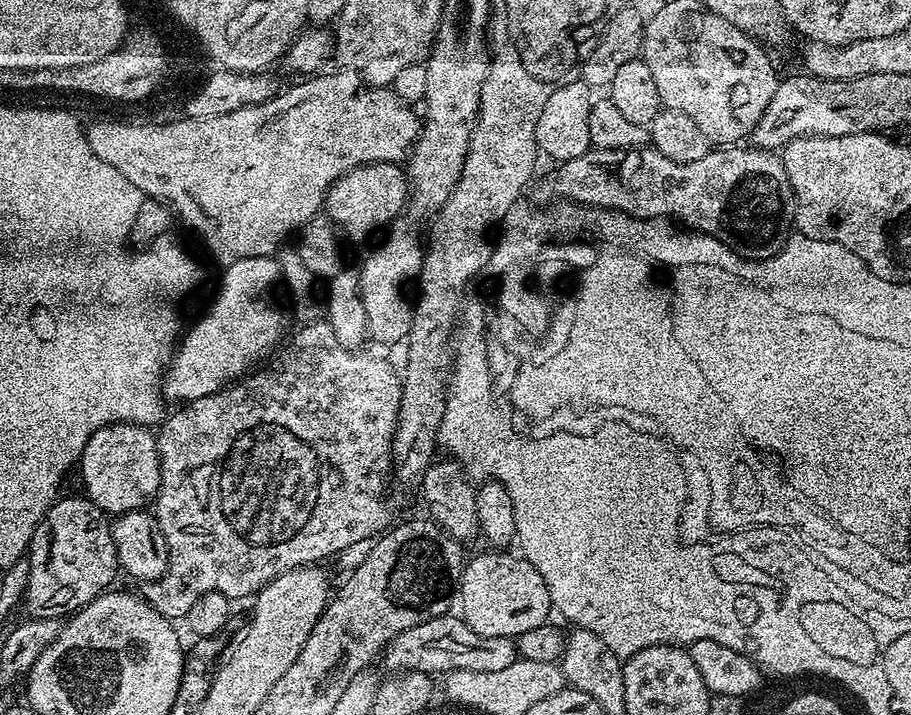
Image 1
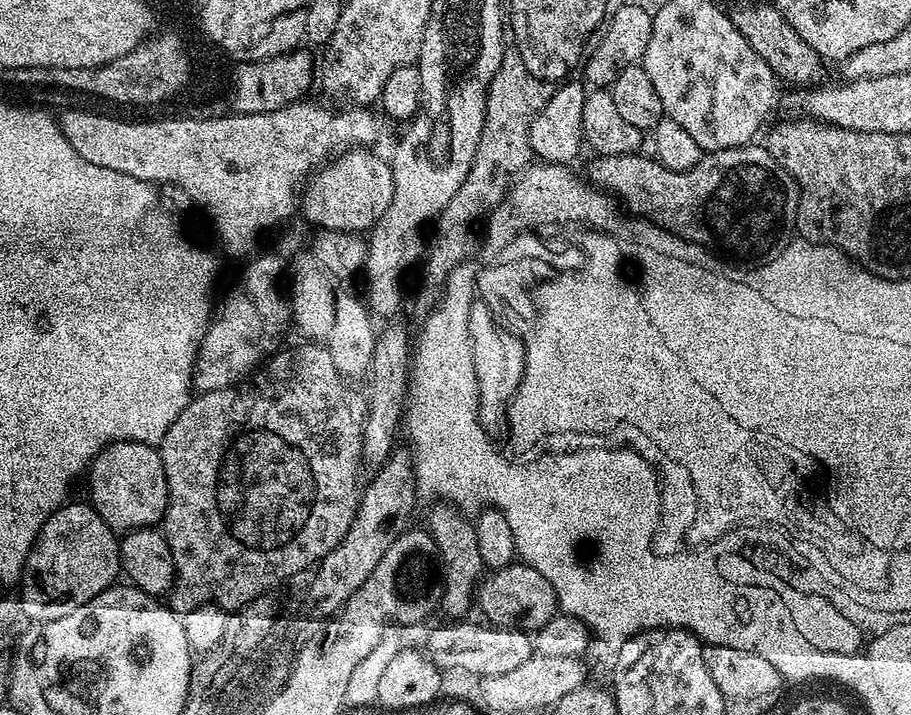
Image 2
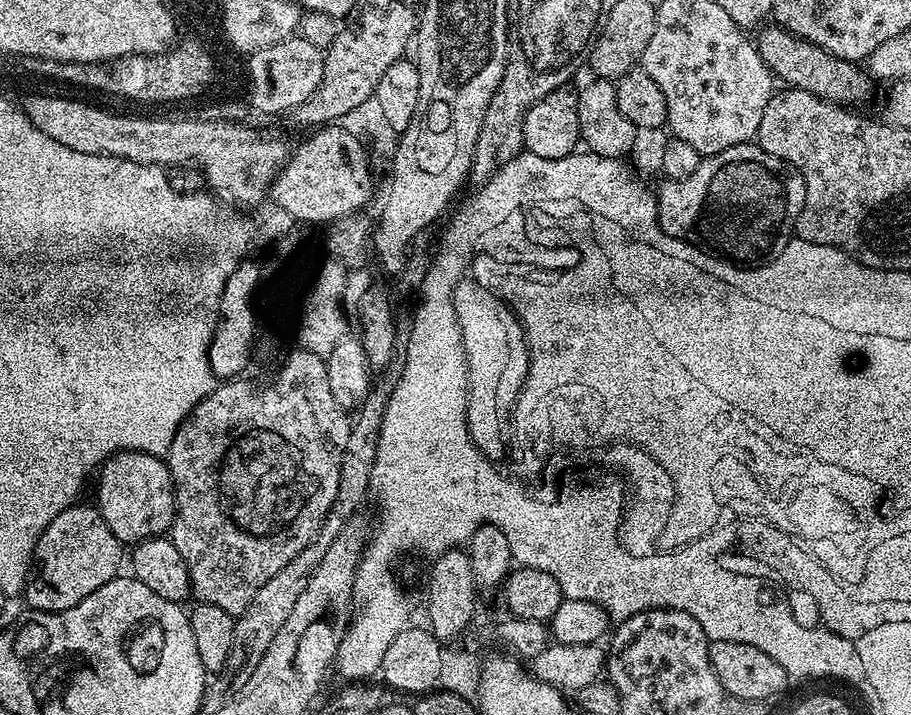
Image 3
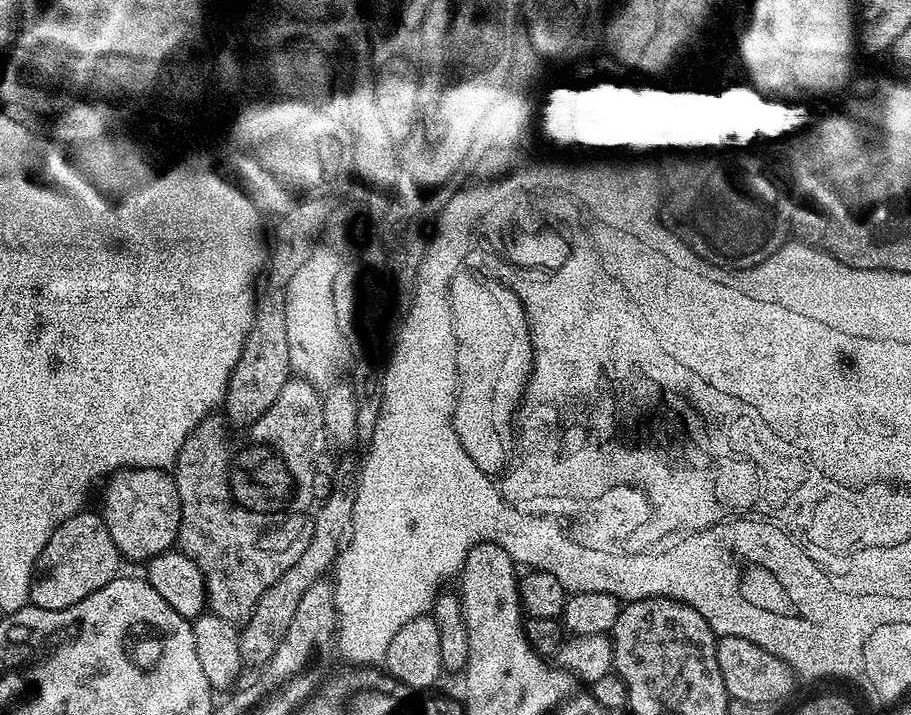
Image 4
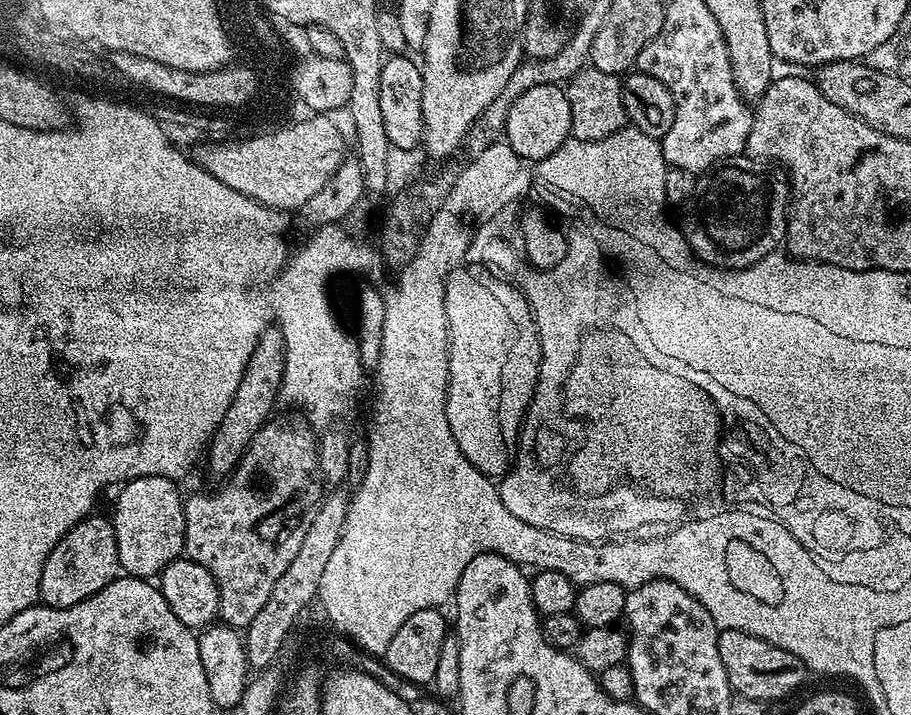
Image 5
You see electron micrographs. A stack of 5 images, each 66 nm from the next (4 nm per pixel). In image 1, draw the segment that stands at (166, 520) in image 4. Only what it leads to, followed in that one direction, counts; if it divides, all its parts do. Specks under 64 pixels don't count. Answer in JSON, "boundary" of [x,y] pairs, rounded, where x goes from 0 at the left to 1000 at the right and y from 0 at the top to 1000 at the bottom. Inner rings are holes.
{"boundary":[[[122,593],[104,604],[94,618],[86,645],[86,662],[92,670],[91,687],[103,708],[108,708],[120,723],[126,724],[139,716],[161,712],[170,701],[176,683],[176,636],[171,628],[171,610],[161,597],[150,593]]]}

